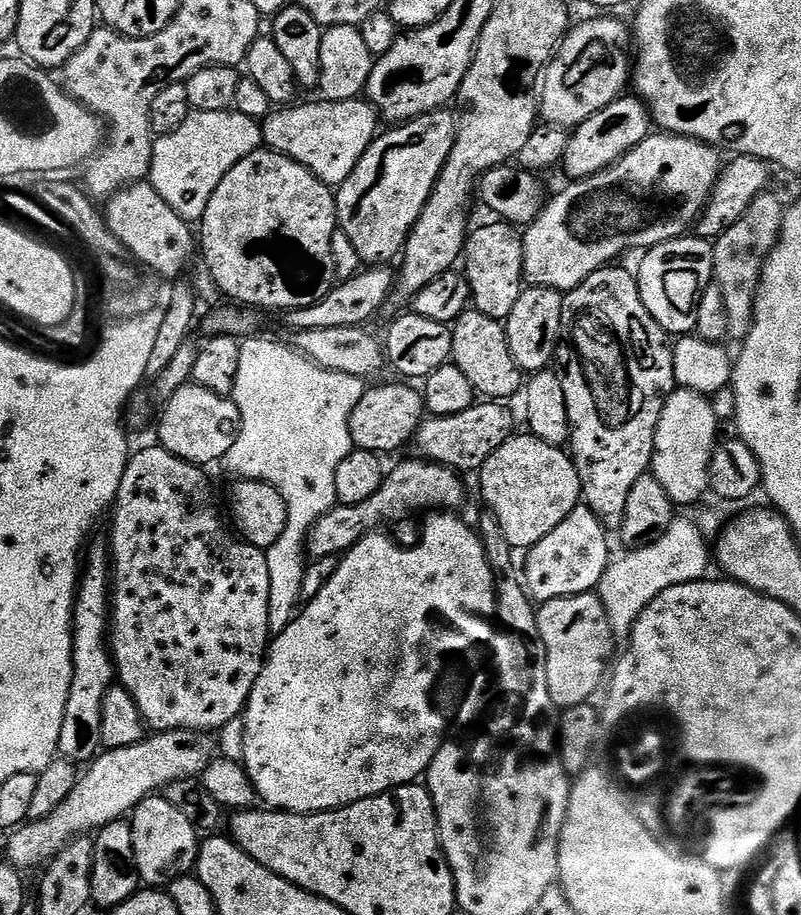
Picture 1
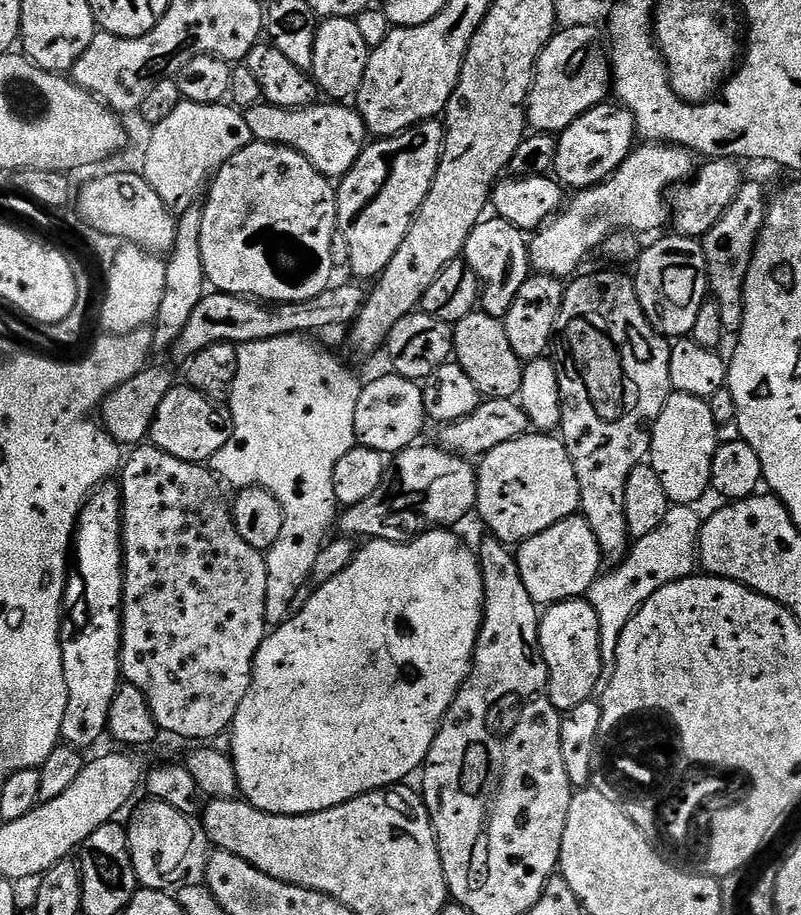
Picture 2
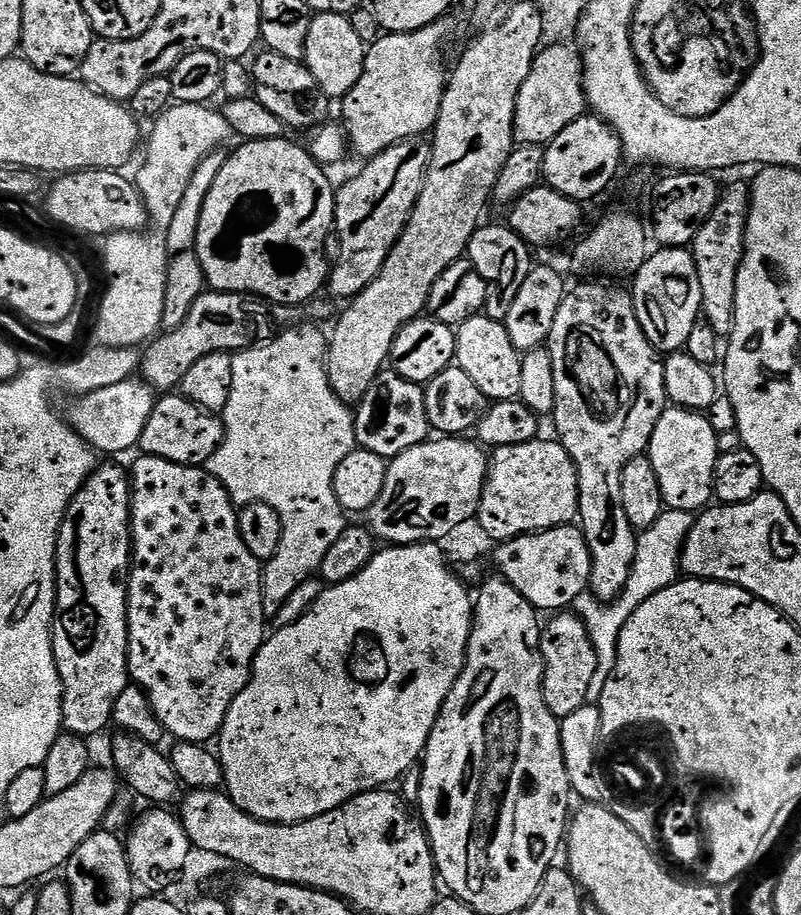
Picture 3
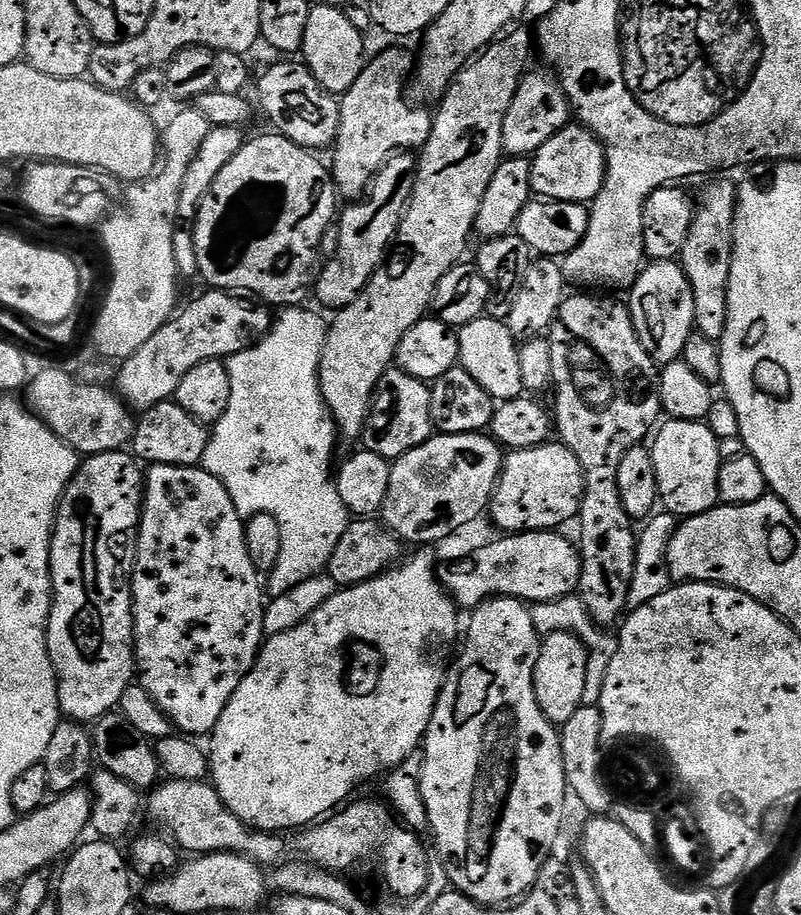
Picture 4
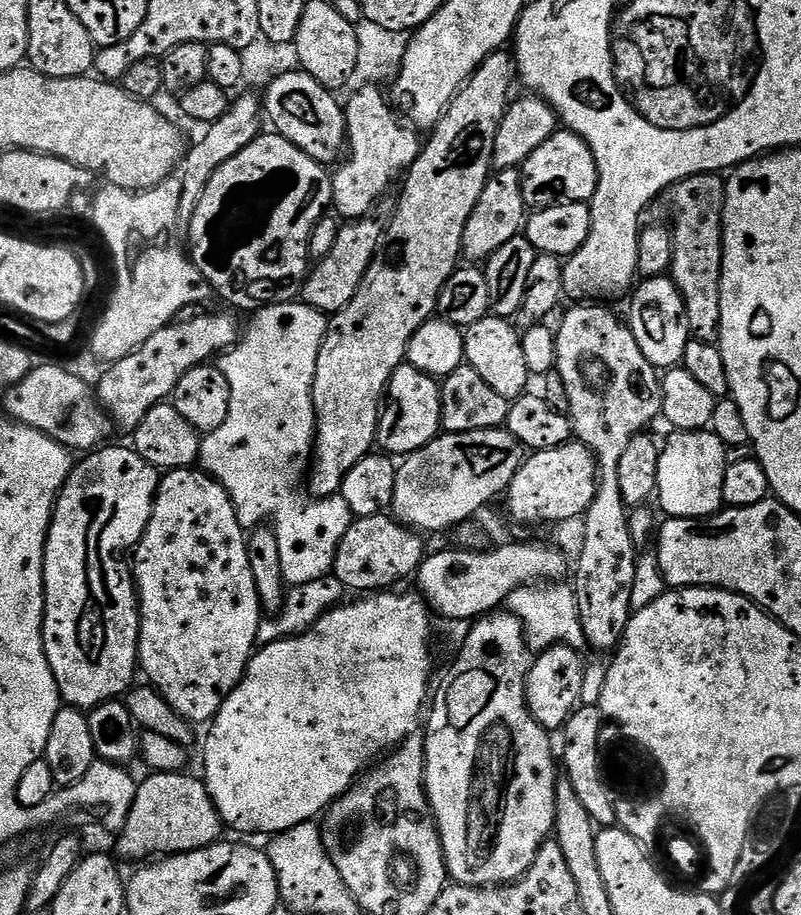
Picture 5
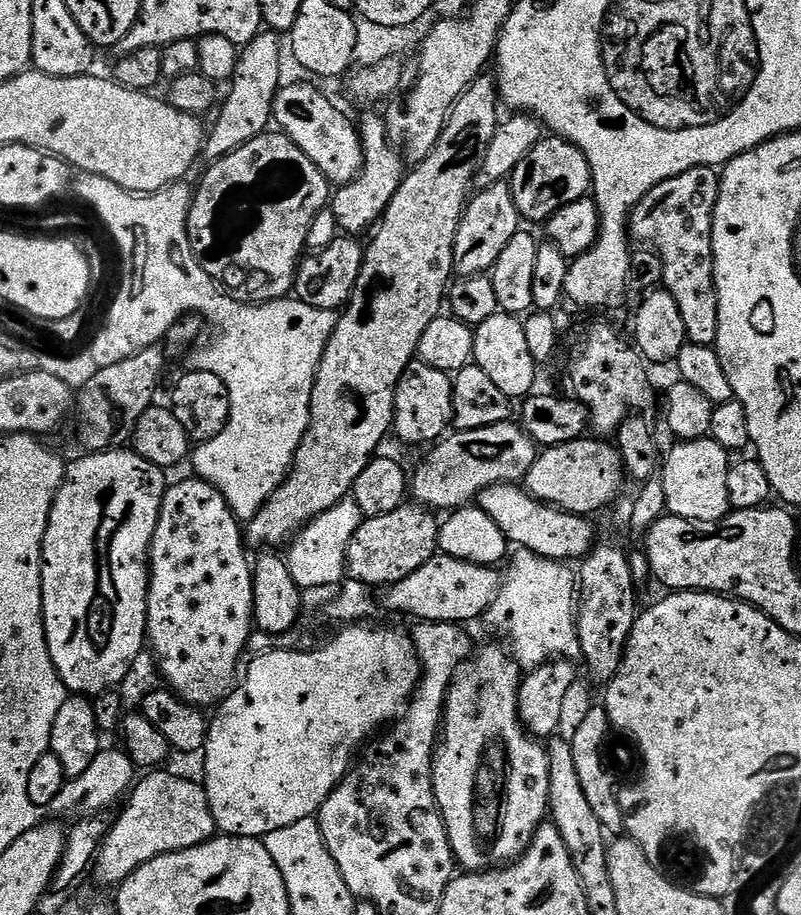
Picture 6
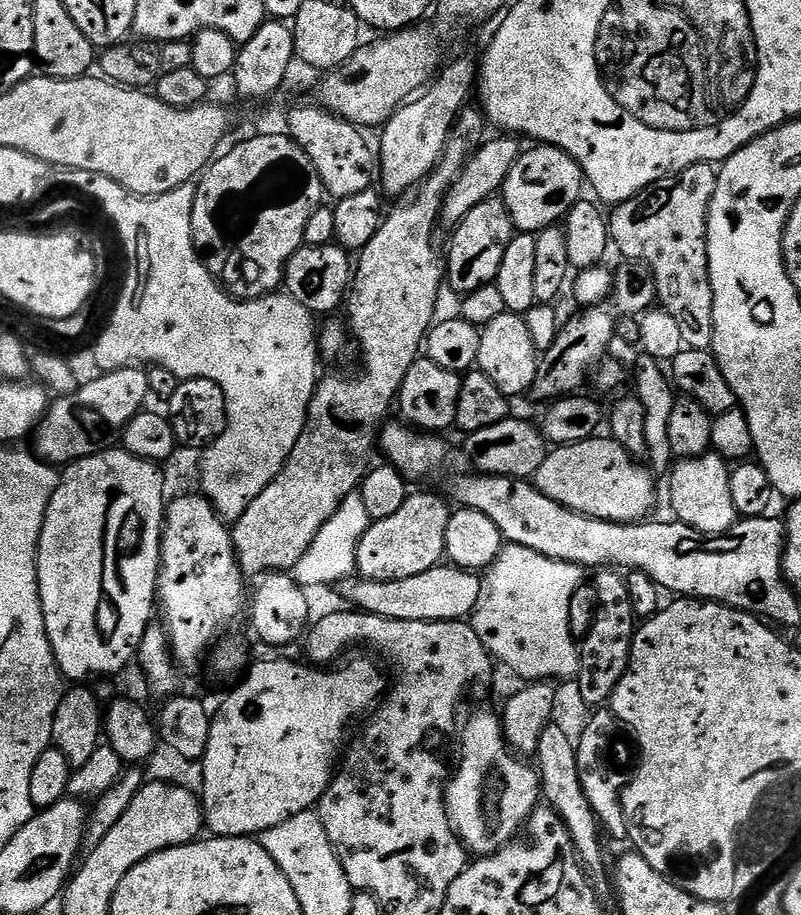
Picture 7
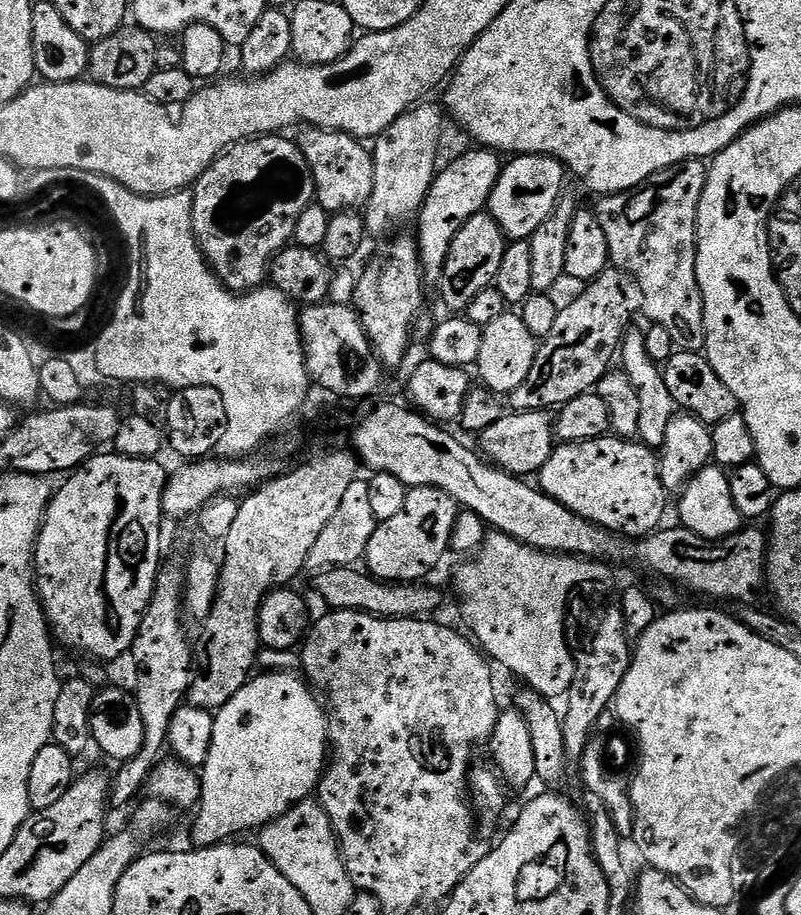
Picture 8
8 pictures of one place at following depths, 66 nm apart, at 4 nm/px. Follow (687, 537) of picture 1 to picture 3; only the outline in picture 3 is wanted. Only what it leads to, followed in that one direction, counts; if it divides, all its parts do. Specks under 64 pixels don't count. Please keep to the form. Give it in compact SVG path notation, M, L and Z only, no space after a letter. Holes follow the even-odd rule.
M666 510L644 532L636 537L636 557L634 566L630 570L630 578L624 587L624 593L617 600L605 602L596 599L591 591L584 592L576 599L574 614L586 626L588 637L592 639L592 644L596 647L596 657L598 658L598 676L601 681L610 678L614 670L614 662L618 654L618 638L622 634L622 626L646 602L647 598L658 594L658 590L676 583L681 575L680 552L684 548L684 542L688 537L688 531L692 528L693 513L682 510Z

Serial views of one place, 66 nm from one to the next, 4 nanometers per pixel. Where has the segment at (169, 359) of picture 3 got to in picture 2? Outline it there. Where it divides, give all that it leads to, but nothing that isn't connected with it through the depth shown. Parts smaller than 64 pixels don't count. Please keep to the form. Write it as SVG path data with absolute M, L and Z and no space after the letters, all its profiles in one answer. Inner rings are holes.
M337 283L327 288L318 298L310 298L306 302L286 302L273 304L247 296L231 296L229 292L213 291L205 294L202 302L198 302L194 314L190 314L190 322L186 322L186 330L178 337L170 349L170 356L179 362L187 362L194 354L206 350L206 346L215 344L249 344L259 340L269 340L279 336L299 336L320 332L323 328L336 328L339 324L351 325L356 315L362 310L365 289L359 283Z

